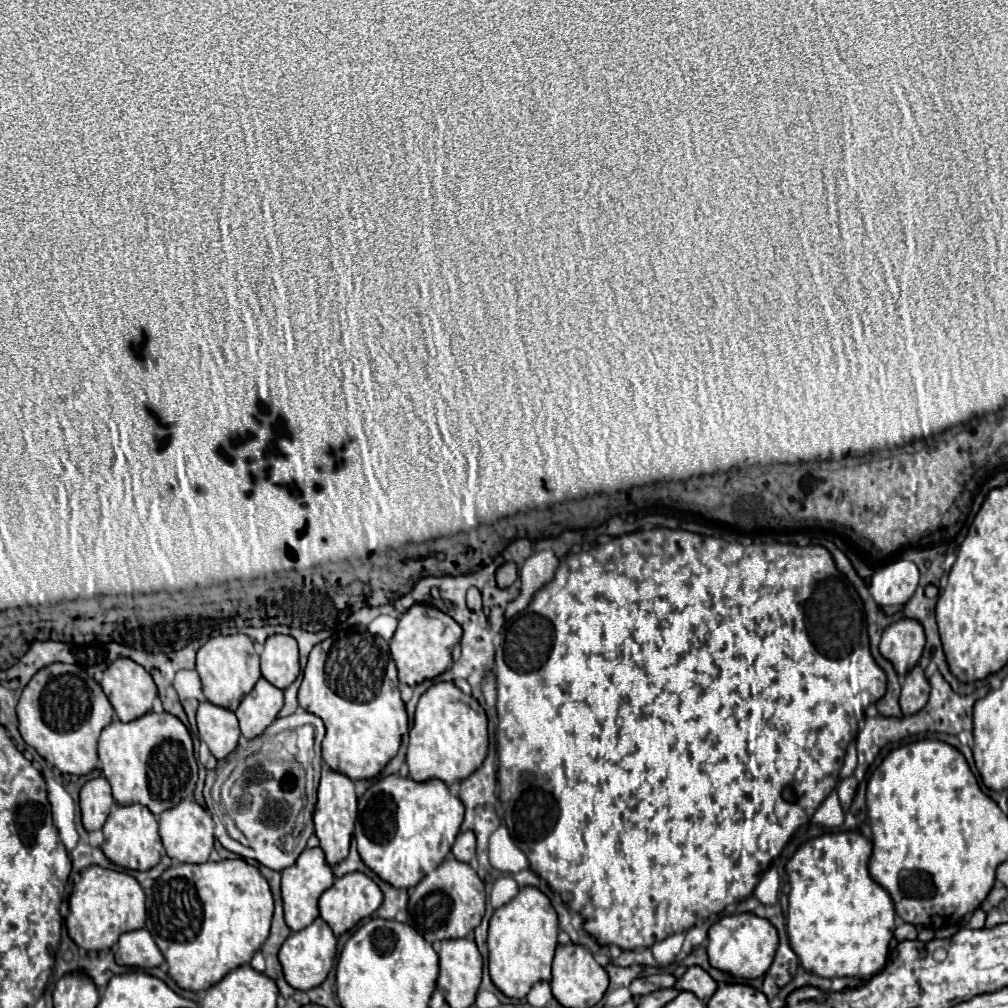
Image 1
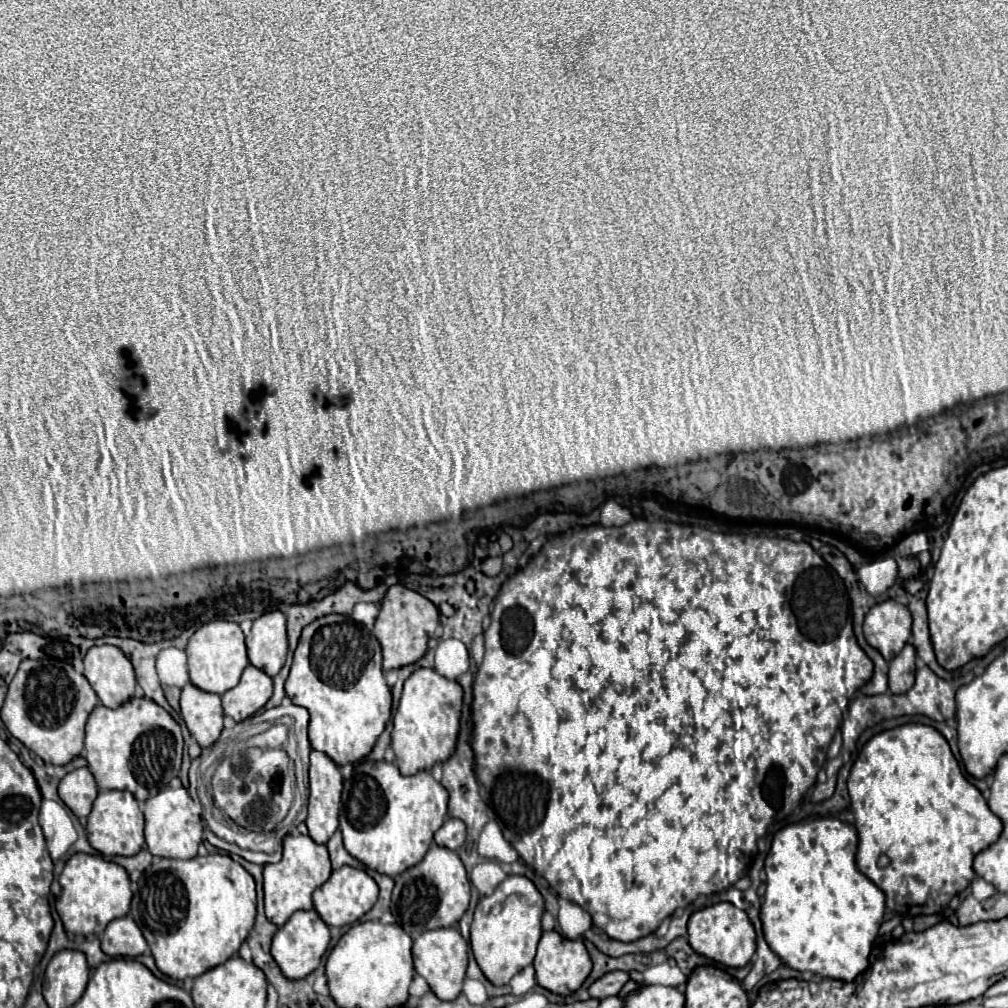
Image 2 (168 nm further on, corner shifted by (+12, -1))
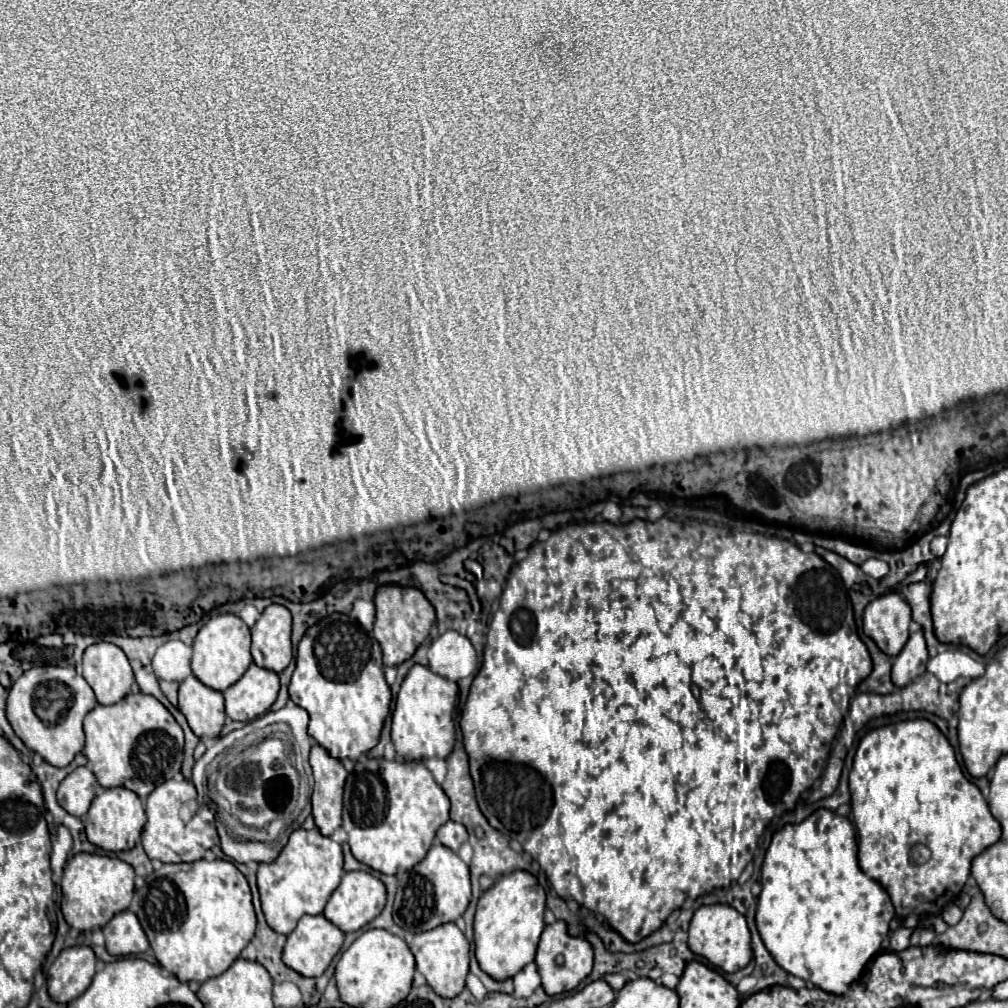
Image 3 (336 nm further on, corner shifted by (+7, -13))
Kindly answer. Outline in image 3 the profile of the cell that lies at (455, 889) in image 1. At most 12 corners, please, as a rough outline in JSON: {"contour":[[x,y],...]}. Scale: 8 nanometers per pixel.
{"contour":[[432,843],[398,875],[394,921],[422,933],[470,903],[468,865]]}

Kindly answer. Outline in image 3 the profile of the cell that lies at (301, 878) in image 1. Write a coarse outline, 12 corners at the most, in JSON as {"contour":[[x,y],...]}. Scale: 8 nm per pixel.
{"contour":[[294,829],[258,863],[268,925],[290,935],[344,875],[340,843]]}

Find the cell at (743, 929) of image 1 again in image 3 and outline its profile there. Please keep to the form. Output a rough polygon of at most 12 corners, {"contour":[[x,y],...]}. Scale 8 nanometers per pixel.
{"contour":[[730,905],[694,911],[688,947],[734,973],[752,959],[750,931]]}

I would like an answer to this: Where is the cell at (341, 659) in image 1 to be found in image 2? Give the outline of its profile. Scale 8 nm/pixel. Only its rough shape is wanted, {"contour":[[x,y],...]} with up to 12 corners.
{"contour":[[347,615],[303,629],[285,693],[311,747],[363,761],[391,717],[379,641]]}

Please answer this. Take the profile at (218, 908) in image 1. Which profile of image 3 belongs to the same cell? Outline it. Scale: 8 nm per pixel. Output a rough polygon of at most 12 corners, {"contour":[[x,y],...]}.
{"contour":[[224,859],[162,863],[138,919],[180,981],[224,973],[254,937]]}

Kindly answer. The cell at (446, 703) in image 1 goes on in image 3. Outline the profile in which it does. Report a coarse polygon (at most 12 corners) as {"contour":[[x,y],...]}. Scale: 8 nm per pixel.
{"contour":[[414,665],[392,711],[402,759],[448,757],[458,685]]}

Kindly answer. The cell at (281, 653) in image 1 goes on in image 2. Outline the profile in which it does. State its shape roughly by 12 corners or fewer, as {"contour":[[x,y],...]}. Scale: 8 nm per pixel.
{"contour":[[265,613],[247,637],[249,663],[275,677],[287,657],[285,615]]}

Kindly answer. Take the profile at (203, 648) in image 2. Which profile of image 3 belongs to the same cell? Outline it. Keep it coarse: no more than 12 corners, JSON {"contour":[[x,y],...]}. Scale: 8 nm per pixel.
{"contour":[[212,617],[192,645],[192,671],[224,691],[248,665],[250,629]]}

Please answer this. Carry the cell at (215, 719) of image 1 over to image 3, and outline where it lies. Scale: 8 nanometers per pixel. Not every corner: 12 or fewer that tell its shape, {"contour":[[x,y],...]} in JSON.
{"contour":[[194,675],[178,689],[178,709],[198,737],[214,739],[224,697]]}

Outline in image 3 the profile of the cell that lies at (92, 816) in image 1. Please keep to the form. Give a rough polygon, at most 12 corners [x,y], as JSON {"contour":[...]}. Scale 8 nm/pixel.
{"contour":[[76,767],[58,787],[58,803],[82,817],[98,793],[88,767]]}

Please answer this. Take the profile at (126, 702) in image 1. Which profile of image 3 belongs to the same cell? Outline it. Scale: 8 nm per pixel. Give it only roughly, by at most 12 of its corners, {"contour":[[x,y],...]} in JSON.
{"contour":[[100,641],[82,655],[98,703],[130,693],[134,673],[118,645]]}

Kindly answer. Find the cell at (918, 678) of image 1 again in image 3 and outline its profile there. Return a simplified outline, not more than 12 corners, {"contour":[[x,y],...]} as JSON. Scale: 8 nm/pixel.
{"contour":[[924,631],[910,633],[892,661],[894,685],[926,671],[928,649]]}

